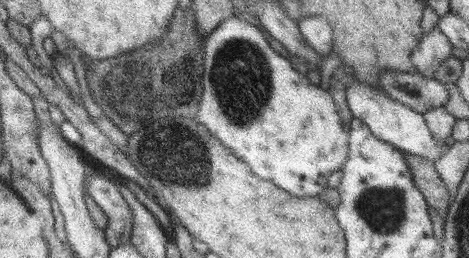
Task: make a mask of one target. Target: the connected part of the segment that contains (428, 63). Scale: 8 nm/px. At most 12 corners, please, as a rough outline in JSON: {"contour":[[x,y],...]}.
{"contour":[[439,28],[421,36],[409,55],[415,73],[433,77],[450,56]]}

